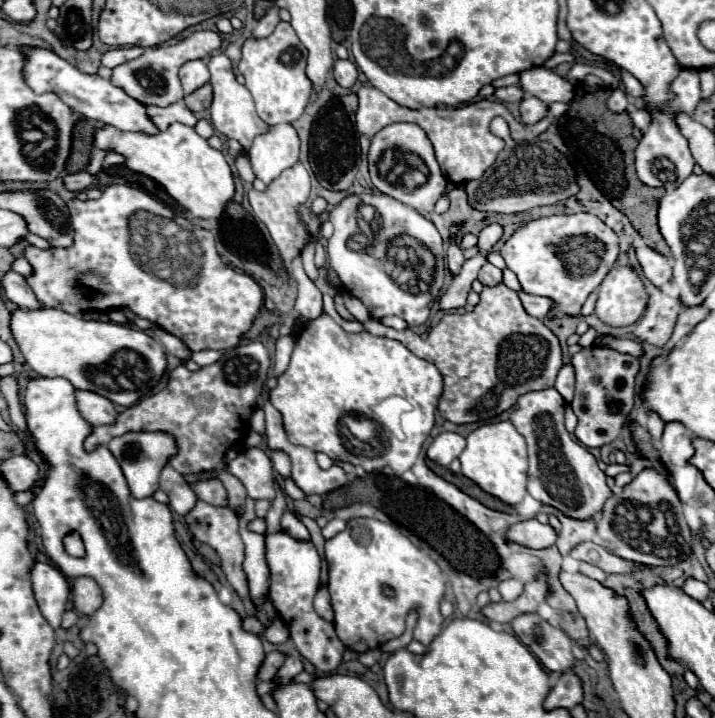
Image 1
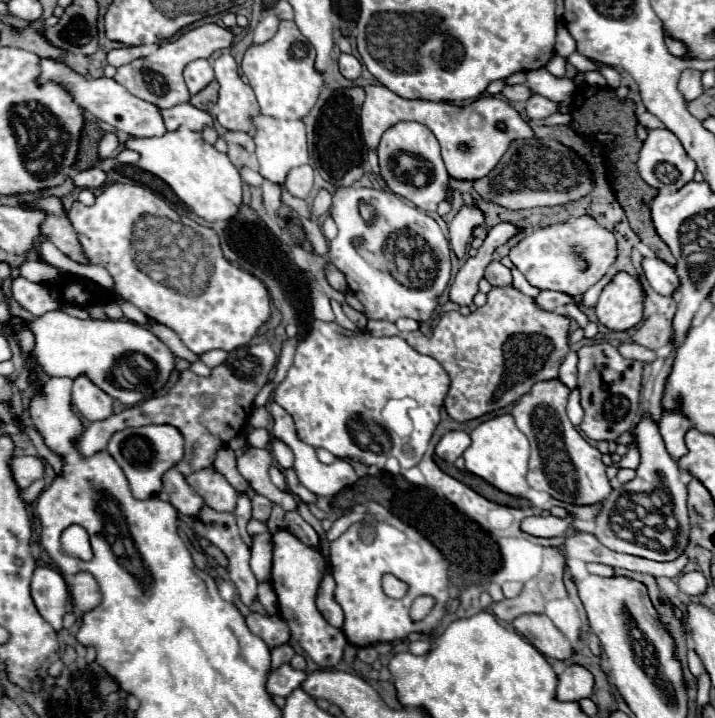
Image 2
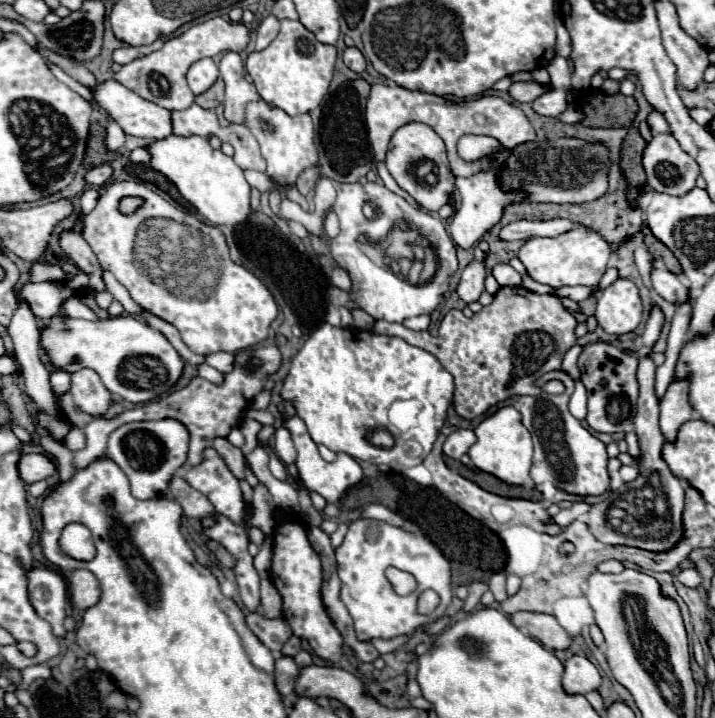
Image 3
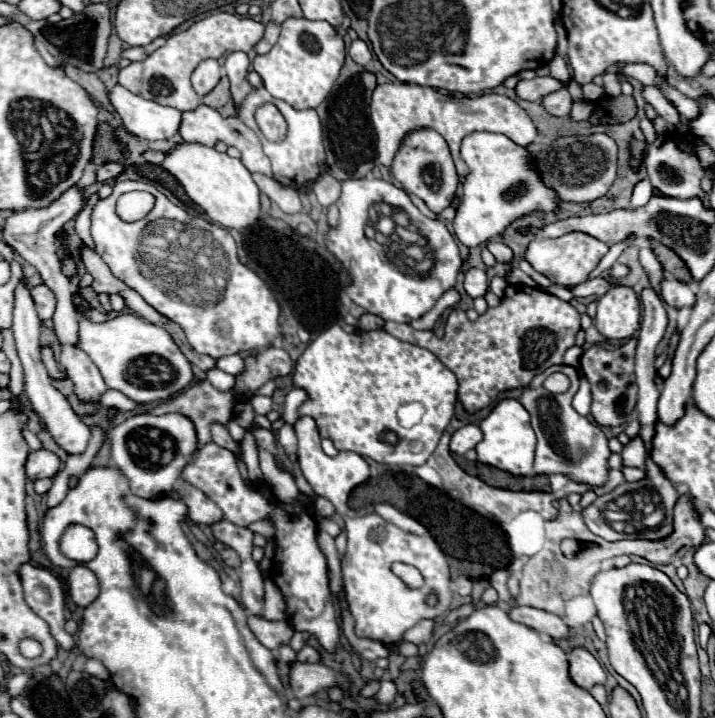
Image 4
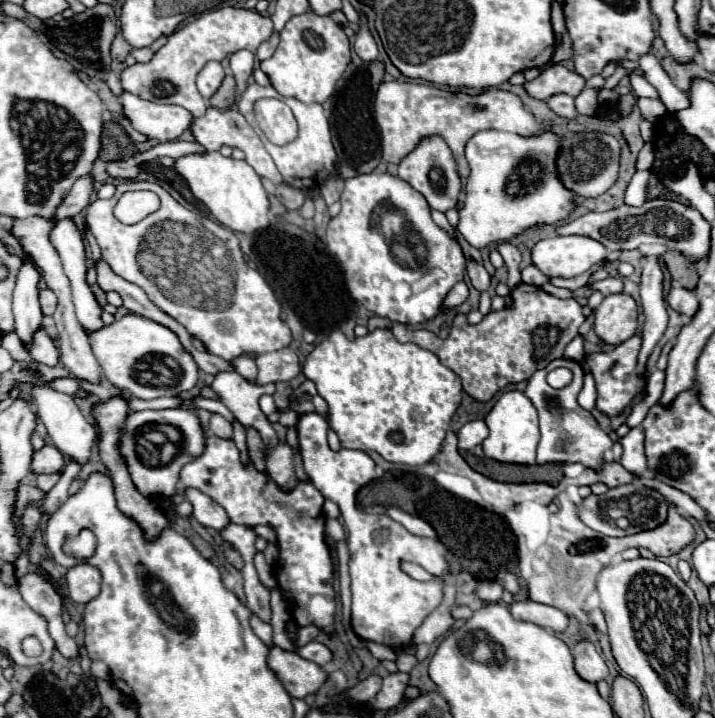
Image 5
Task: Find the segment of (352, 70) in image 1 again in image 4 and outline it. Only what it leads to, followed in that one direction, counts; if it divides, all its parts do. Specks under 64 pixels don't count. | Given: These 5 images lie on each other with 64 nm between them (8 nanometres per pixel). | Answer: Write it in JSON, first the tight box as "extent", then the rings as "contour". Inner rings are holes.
{"extent":[348,40,372,66],"contour":[[[354,40],[354,42],[352,42],[352,46],[348,48],[348,56],[350,56],[356,64],[360,64],[360,66],[366,66],[366,64],[372,60],[372,52],[370,52],[368,44],[362,42],[362,40]]]}

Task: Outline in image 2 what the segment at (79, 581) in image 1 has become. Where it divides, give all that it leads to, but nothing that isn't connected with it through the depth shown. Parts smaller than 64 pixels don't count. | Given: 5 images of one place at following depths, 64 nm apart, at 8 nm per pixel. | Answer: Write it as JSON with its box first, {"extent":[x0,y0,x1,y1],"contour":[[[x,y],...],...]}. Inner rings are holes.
{"extent":[67,572,102,614],"contour":[[[78,572],[78,574],[67,578],[67,584],[74,609],[79,614],[94,610],[100,604],[102,594],[100,594],[98,582],[92,574]]]}

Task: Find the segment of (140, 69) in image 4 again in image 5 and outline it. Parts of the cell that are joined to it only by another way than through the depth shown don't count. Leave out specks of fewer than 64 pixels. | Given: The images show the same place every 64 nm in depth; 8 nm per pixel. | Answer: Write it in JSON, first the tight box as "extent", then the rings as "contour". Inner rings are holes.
{"extent":[122,6,274,116],"contour":[[[223,6],[200,15],[194,22],[170,34],[166,46],[162,46],[150,62],[128,66],[122,72],[122,88],[144,100],[184,106],[194,116],[202,116],[208,102],[196,90],[196,74],[204,68],[204,64],[210,60],[224,60],[242,48],[254,52],[274,32],[272,20],[268,16],[260,16],[256,10]]]}

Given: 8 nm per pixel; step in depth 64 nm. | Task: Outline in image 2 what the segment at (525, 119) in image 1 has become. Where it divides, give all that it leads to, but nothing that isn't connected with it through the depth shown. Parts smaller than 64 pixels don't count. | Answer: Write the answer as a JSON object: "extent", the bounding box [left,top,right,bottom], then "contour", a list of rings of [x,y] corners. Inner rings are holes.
{"extent":[526,94,558,120],"contour":[[[532,94],[526,102],[526,116],[530,120],[542,120],[542,118],[548,118],[550,114],[554,114],[558,110],[558,104],[544,98],[544,96],[538,96],[538,94]]]}

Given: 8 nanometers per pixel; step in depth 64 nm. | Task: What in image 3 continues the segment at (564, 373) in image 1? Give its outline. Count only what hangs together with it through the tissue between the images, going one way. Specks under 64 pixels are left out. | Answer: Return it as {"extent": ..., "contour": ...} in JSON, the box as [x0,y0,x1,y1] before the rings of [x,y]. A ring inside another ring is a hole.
{"extent":[562,346,580,380],"contour":[[[572,346],[570,350],[568,350],[568,354],[564,356],[564,360],[562,360],[562,372],[566,372],[572,380],[578,380],[580,378],[580,370],[578,370],[578,366],[576,366],[576,360],[578,360],[578,354],[580,354],[580,346]]]}

